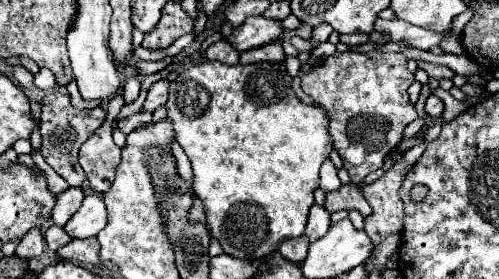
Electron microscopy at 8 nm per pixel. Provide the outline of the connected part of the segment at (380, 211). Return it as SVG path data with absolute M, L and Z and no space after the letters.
M398 159L398 163L390 171L386 171L378 181L362 187L366 201L374 209L372 215L366 217L364 227L374 245L380 243L388 233L402 231L404 205L398 197L398 189L404 181L404 171L410 171L410 167L404 163L404 159Z

